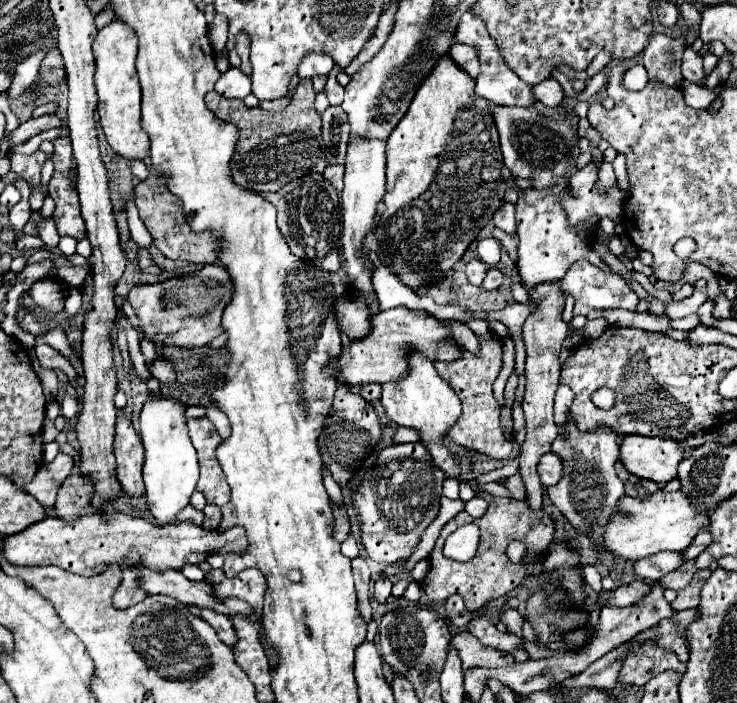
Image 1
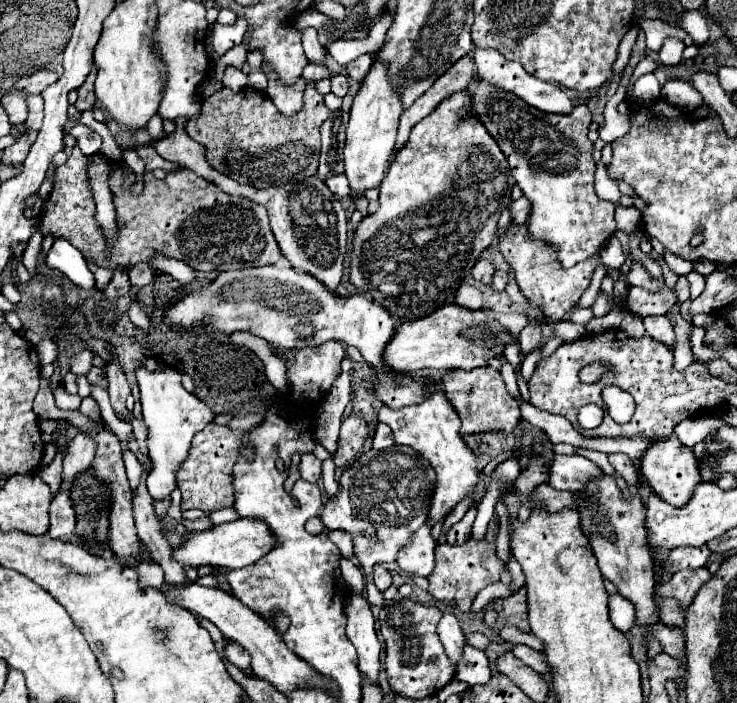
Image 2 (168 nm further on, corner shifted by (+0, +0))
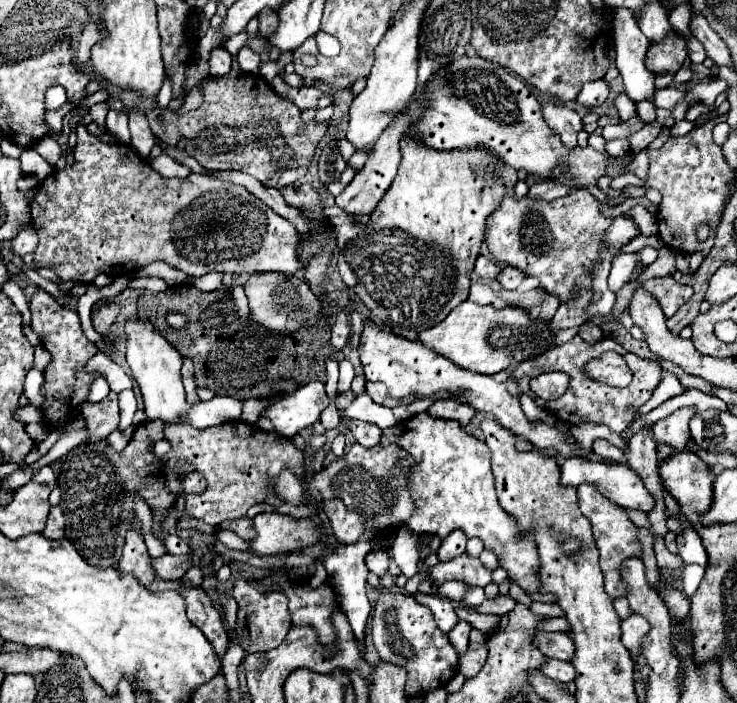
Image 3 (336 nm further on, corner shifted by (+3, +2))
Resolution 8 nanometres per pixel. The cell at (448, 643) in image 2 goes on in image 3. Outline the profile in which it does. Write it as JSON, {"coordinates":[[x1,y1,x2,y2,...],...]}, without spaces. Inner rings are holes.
{"coordinates":[[417,592,415,600,421,602,423,606,427,606,433,612,439,630,449,632,459,622,459,618,455,614,455,608,453,608,453,604,451,604,449,598,441,598,441,596,435,596,435,594,421,594,421,592]]}

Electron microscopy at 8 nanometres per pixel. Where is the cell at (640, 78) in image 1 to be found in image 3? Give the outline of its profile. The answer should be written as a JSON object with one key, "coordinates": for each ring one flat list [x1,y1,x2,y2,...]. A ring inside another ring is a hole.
{"coordinates":[[615,8,611,18,613,44,617,50,617,68,625,82,625,92,631,100,647,100,655,92,655,76,645,68,645,54,649,40,639,30,629,8]]}

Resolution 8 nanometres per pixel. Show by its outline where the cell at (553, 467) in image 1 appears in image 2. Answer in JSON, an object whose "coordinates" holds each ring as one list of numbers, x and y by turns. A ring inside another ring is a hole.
{"coordinates":[[554,456,548,472,548,484,556,490,580,490,590,478,600,476,602,470,584,456]]}

